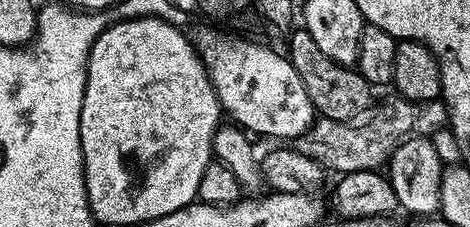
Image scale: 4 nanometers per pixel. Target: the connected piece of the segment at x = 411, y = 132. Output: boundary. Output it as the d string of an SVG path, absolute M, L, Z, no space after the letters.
M392 97L386 103L378 102L360 121L344 123L320 117L314 118L313 126L296 140L299 153L307 153L319 161L330 172L339 171L342 176L361 170L376 171L384 168L395 153L395 149L405 139L432 137L438 129L446 126L447 108L441 99L431 101L411 101Z

